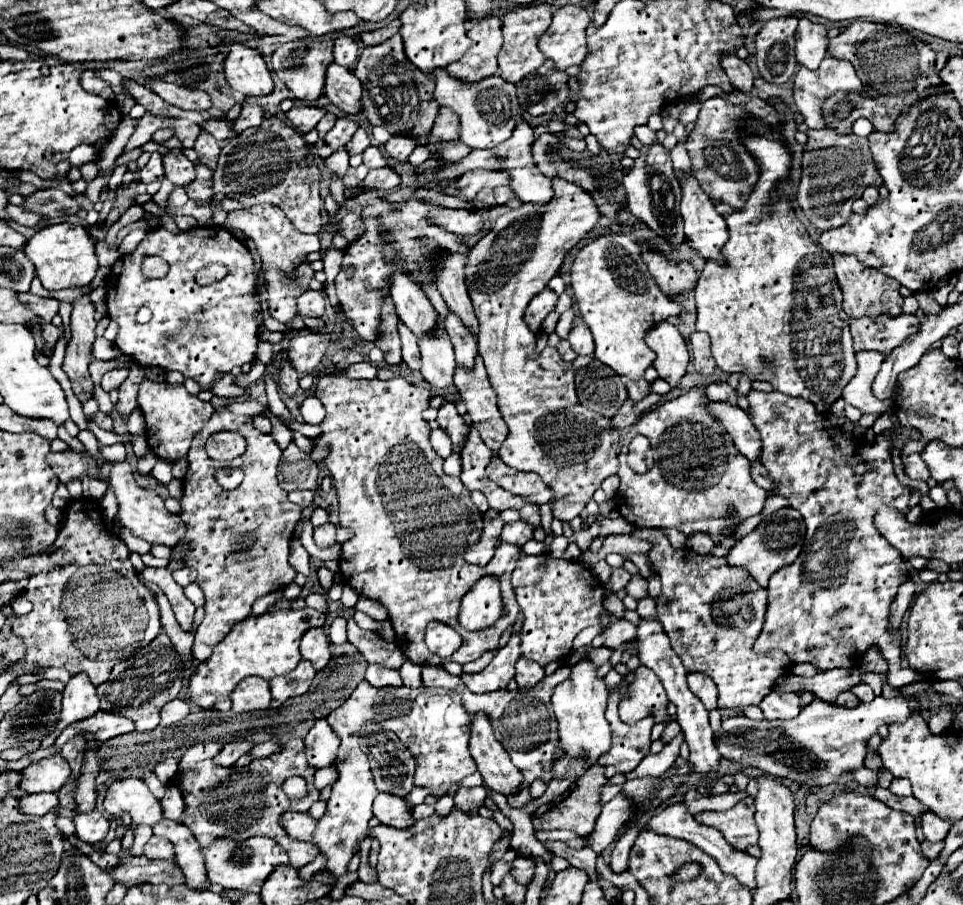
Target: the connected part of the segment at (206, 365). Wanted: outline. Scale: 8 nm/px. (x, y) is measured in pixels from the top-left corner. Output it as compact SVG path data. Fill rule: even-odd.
M194 227L190 231L182 231L180 235L174 235L166 229L150 231L146 239L136 247L136 251L116 261L106 289L108 289L106 295L108 315L120 325L116 345L124 355L132 357L142 367L160 367L164 371L178 371L184 377L194 379L198 385L208 385L214 381L218 373L224 377L234 367L242 367L244 363L252 363L256 359L258 327L260 327L256 321L256 313L262 309L258 297L260 277L256 275L254 255L246 247L246 243L242 243L222 227ZM148 255L160 255L170 265L170 271L164 279L142 277L142 259ZM212 263L224 263L230 269L230 273L218 283L200 287L194 281L194 275L198 269ZM140 307L150 307L152 311L152 319L146 325L134 321Z

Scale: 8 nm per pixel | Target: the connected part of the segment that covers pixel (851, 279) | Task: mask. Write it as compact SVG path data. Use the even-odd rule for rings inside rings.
M832 253L832 261L834 261L834 271L836 271L836 281L842 289L844 295L844 311L850 319L858 319L858 317L870 317L876 319L880 315L890 315L890 317L898 317L902 313L902 303L904 297L900 295L900 283L887 275L884 275L879 269L866 267L860 259L856 259L854 255L842 255L842 253Z

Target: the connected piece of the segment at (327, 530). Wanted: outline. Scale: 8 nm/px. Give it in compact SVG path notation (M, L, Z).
M324 523L324 525L314 529L314 541L316 541L316 545L320 549L332 547L334 545L334 537L336 537L336 527L332 523Z

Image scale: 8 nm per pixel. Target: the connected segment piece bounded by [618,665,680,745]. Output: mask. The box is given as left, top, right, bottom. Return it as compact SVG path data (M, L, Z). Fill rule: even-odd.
M644 665L638 667L634 673L636 679L630 683L630 691L620 699L618 705L620 719L628 725L634 725L636 721L652 715L656 723L666 723L664 733L660 737L666 745L680 733L680 727L676 719L672 719L666 711L668 697L662 687L662 681L658 679L658 675L654 675L654 671Z

